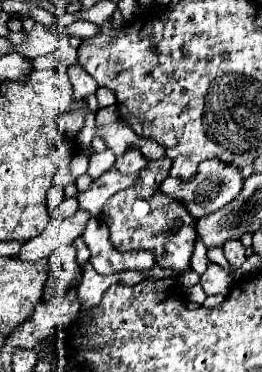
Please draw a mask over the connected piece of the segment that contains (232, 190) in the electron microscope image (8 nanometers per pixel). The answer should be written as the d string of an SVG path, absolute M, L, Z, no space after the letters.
M205 160L201 162L201 168L197 172L197 176L193 176L193 180L183 182L177 178L165 178L161 182L159 192L179 200L193 218L201 218L201 216L209 216L213 212L217 212L219 208L223 208L225 204L229 204L239 192L241 192L241 172L237 168L229 168L229 164L221 164L219 160Z

